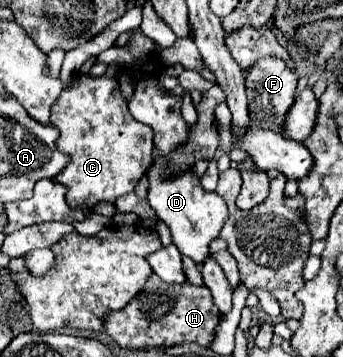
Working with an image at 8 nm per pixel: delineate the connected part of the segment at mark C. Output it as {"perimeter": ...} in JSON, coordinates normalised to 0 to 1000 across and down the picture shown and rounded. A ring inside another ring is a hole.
{"perimeter":[[[227,204],[227,227],[204,244],[192,244],[175,261],[175,277],[152,294],[152,345],[169,356],[175,384],[163,389],[163,417],[204,440],[198,468],[163,490],[163,513],[192,524],[192,563],[210,585],[274,585],[286,563],[321,563],[332,569],[350,546],[367,546],[391,535],[408,496],[426,485],[426,473],[443,462],[443,389],[449,367],[443,356],[402,345],[373,317],[373,289],[362,283],[344,227],[321,210],[274,216],[262,204]]]}

